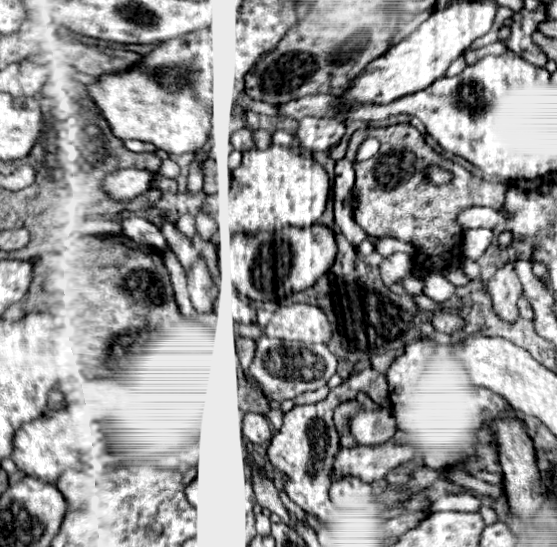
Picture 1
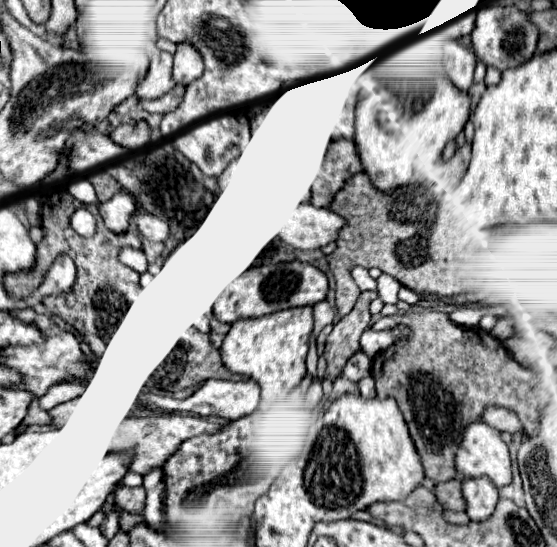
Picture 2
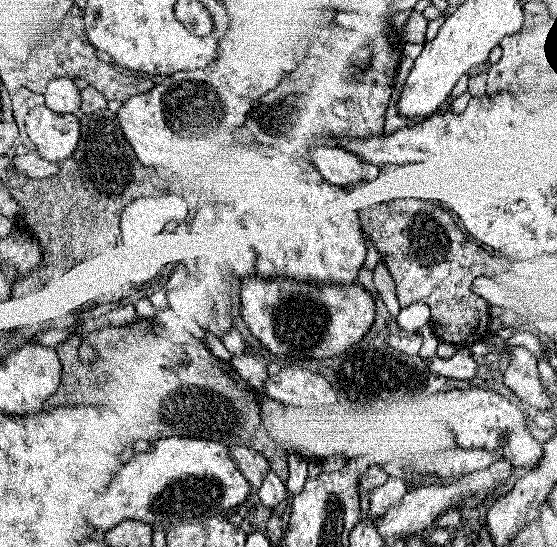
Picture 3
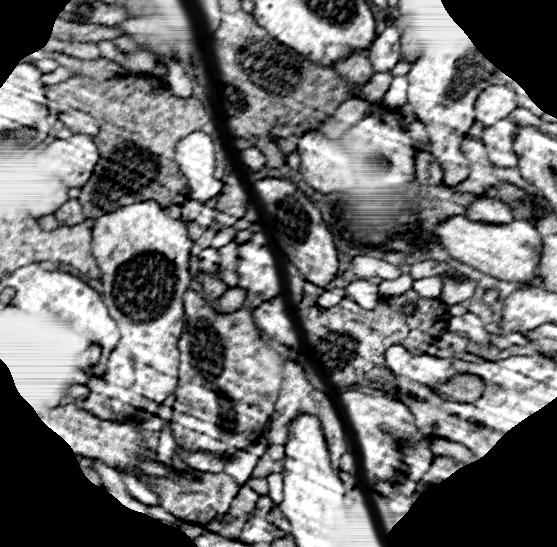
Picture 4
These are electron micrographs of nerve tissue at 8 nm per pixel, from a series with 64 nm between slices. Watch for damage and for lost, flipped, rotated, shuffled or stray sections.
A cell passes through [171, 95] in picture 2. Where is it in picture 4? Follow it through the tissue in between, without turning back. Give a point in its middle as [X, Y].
[475, 152]

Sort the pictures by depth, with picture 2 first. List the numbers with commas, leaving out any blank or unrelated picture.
2, 4, 3, 1

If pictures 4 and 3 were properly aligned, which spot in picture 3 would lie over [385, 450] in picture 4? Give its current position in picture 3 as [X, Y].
[537, 219]

